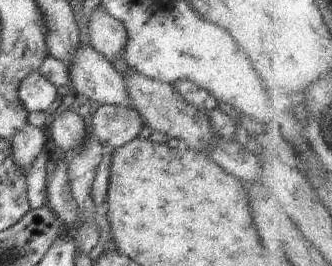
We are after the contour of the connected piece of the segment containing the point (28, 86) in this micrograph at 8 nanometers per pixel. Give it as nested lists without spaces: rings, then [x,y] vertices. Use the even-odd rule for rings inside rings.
[[[37,70],[20,82],[18,95],[29,112],[45,112],[57,100],[60,90]]]

